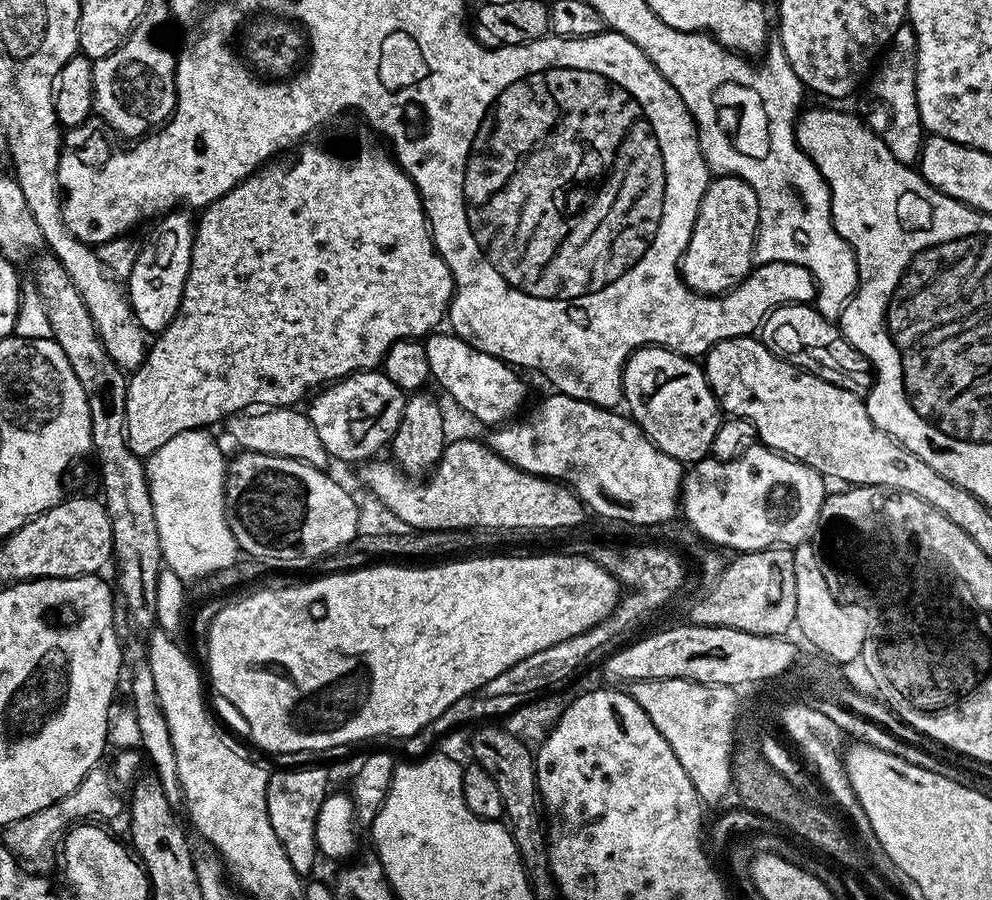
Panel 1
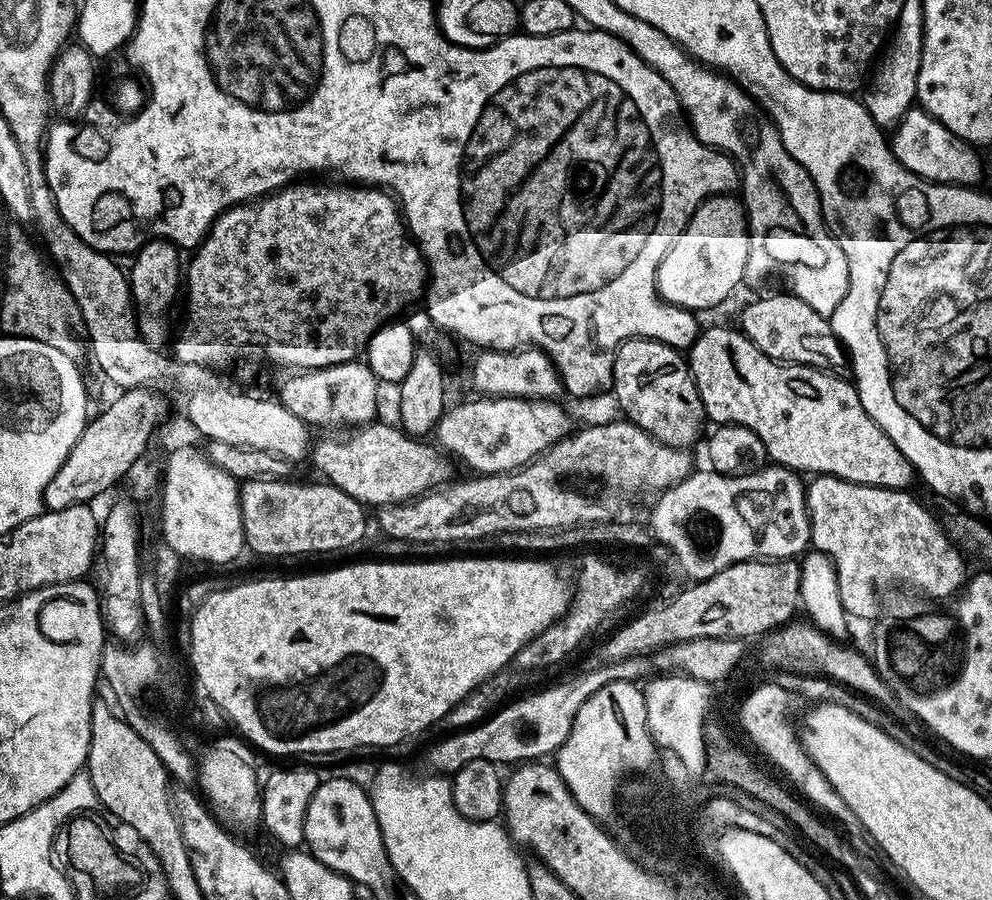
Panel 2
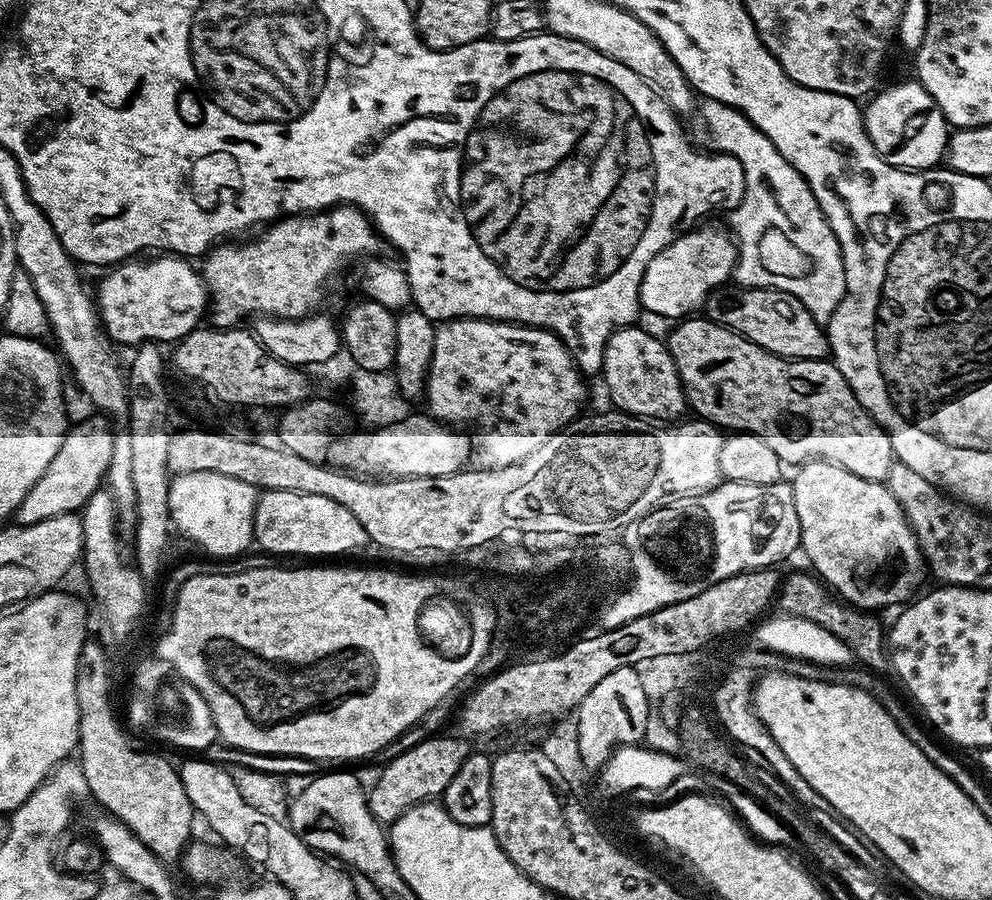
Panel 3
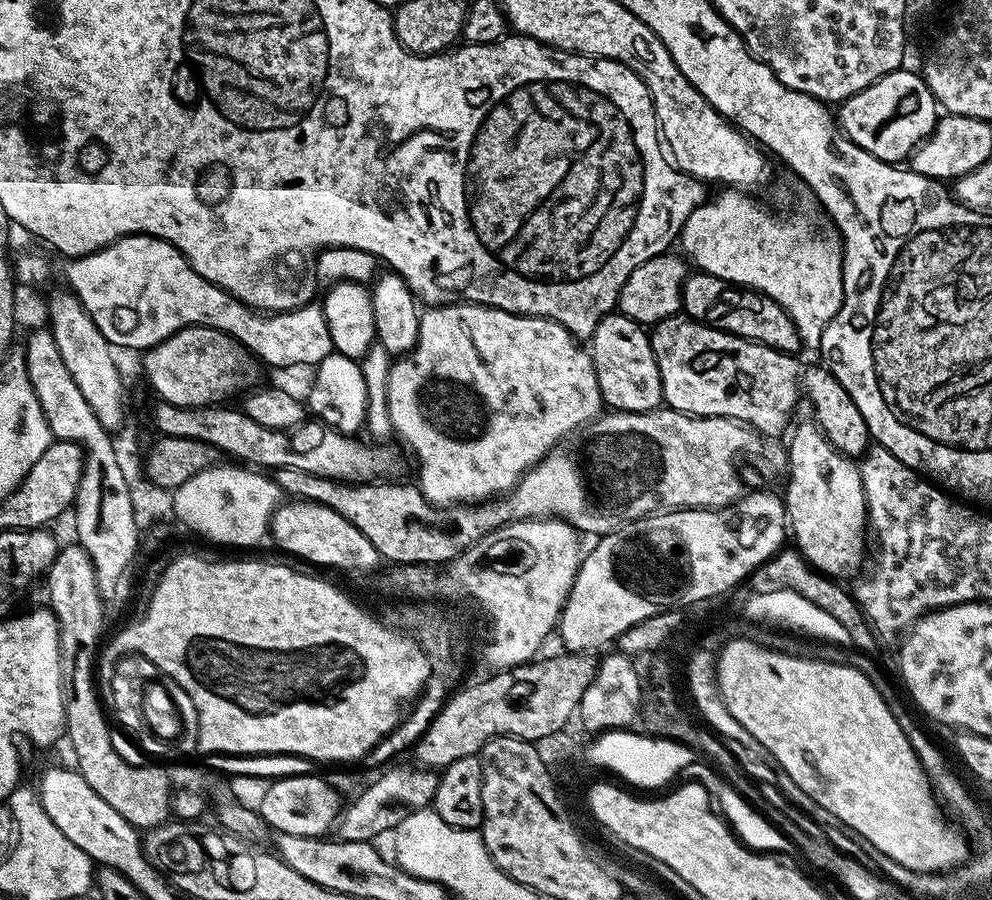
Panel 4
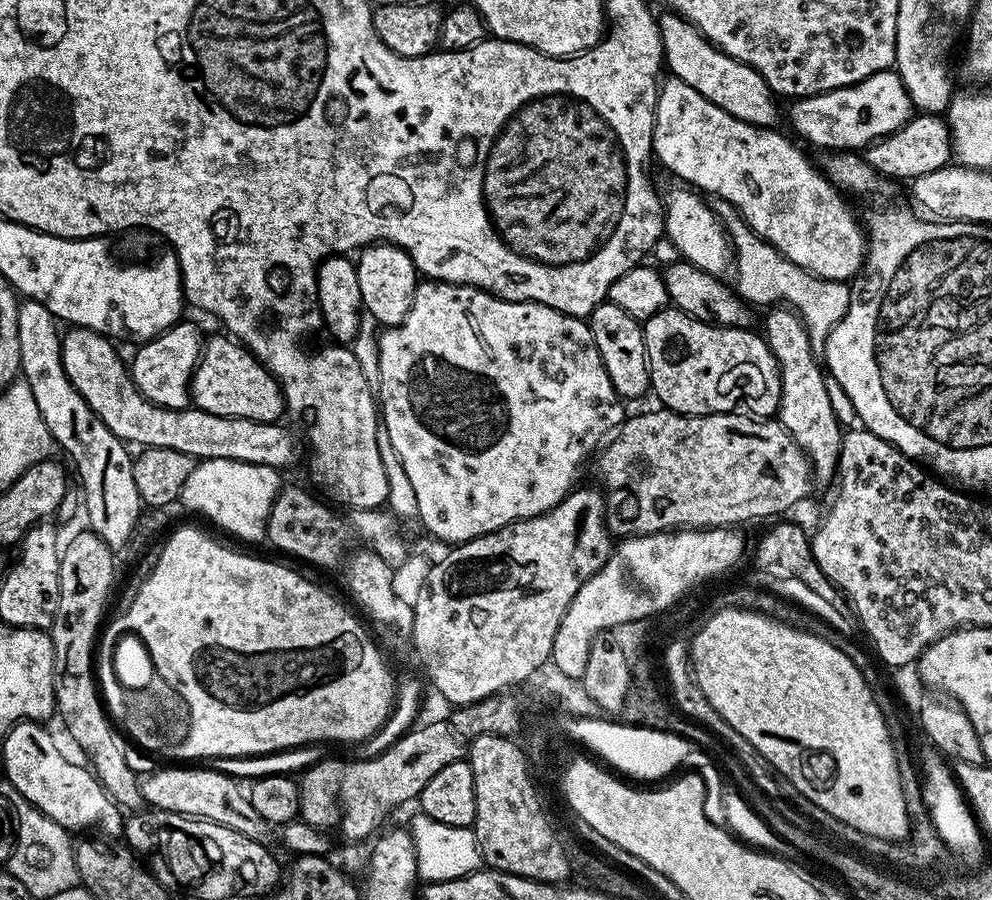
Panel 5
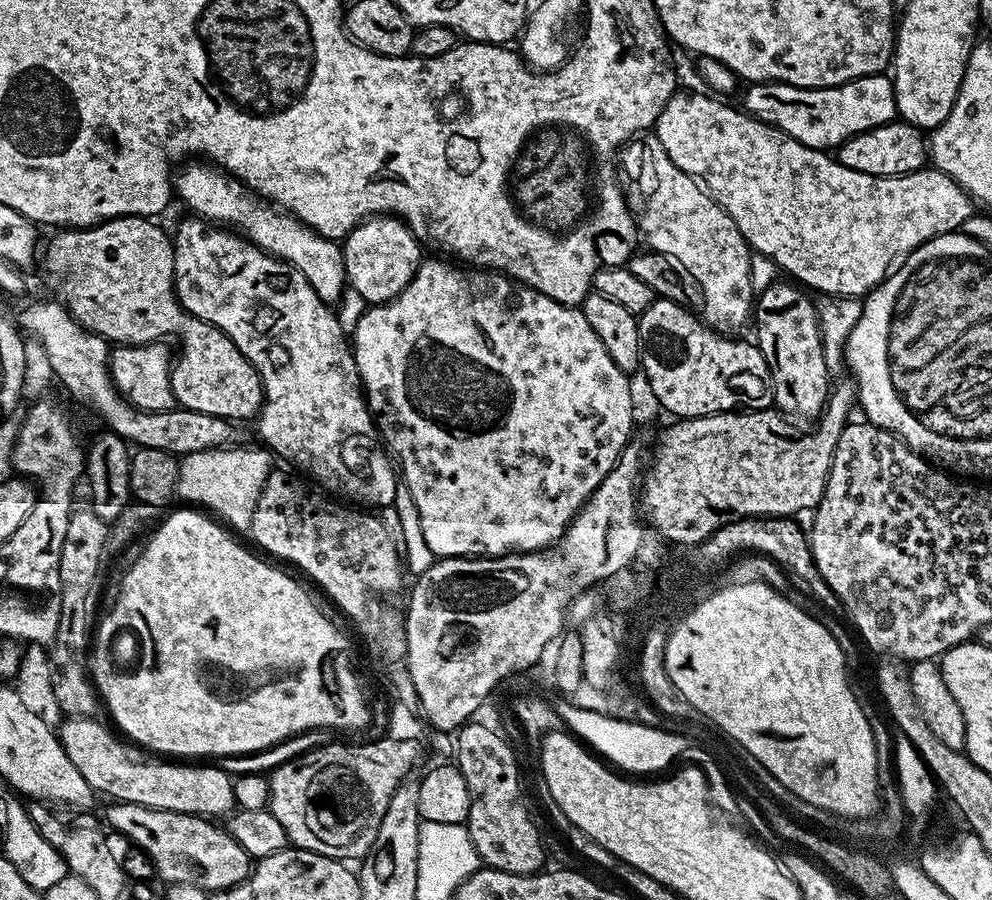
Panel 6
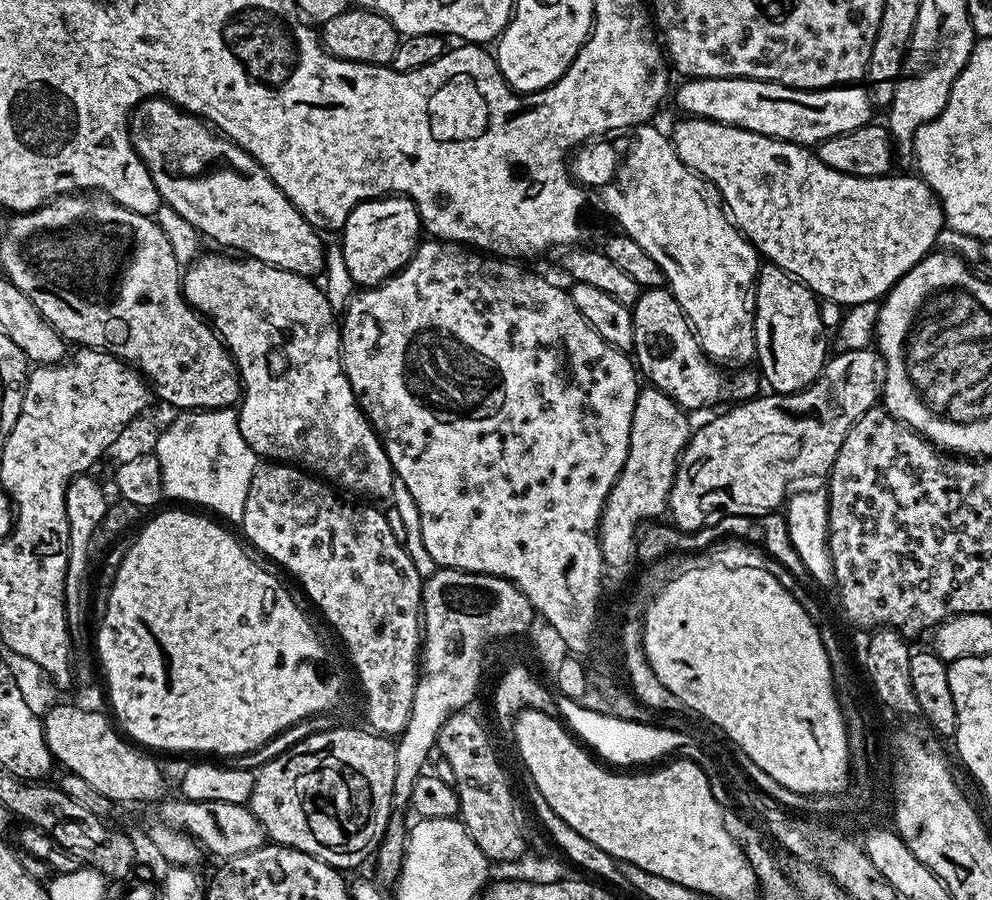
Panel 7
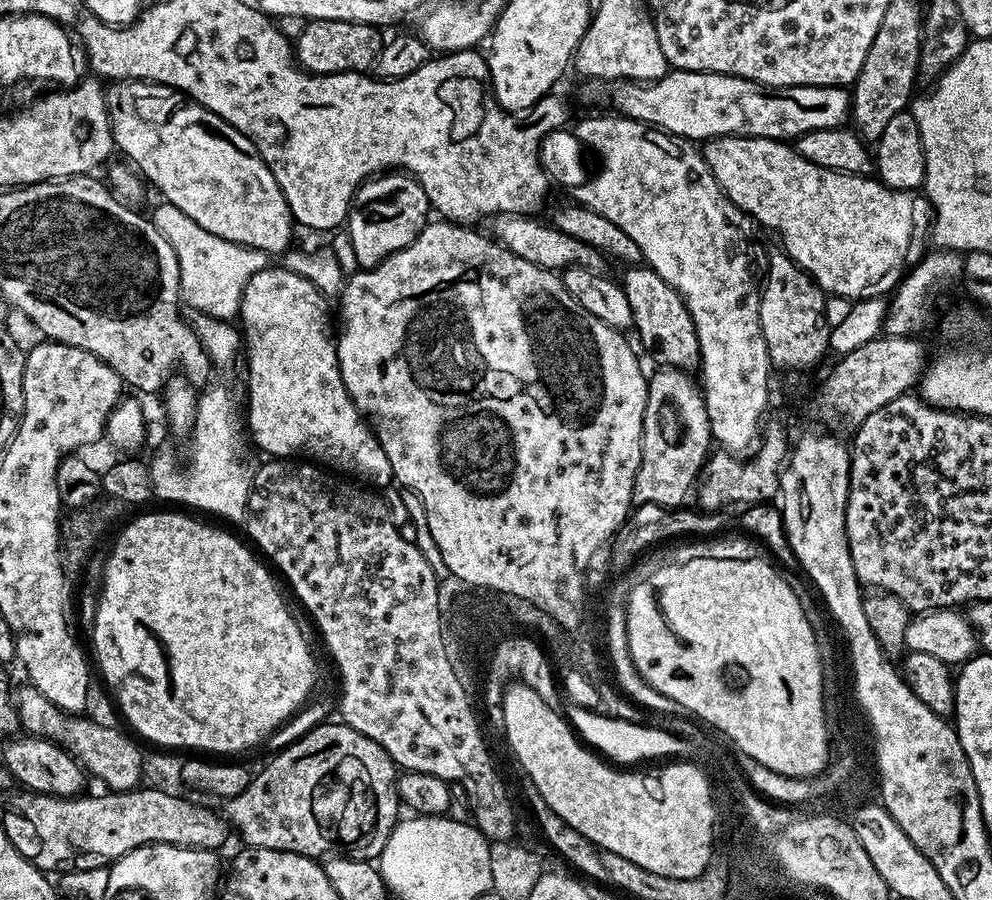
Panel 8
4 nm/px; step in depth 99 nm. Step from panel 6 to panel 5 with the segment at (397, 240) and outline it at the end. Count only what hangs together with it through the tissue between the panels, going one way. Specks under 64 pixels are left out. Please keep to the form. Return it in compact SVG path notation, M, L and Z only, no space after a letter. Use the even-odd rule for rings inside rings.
M377 242L365 247L355 261L358 274L358 290L363 311L368 312L380 326L395 326L410 314L410 306L416 301L418 273L410 254L406 254L396 244Z

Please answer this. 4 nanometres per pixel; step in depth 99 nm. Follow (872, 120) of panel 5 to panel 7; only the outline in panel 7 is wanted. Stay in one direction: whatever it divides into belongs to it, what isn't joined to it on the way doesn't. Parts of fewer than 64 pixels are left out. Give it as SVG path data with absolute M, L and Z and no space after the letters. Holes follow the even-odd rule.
M734 76L726 78L688 78L676 92L676 104L688 118L717 120L735 128L745 128L754 134L775 136L778 140L788 140L801 146L815 146L826 138L858 130L873 119L874 105L867 87L837 86L834 88L788 88L785 84L772 84L769 80L741 80Z

